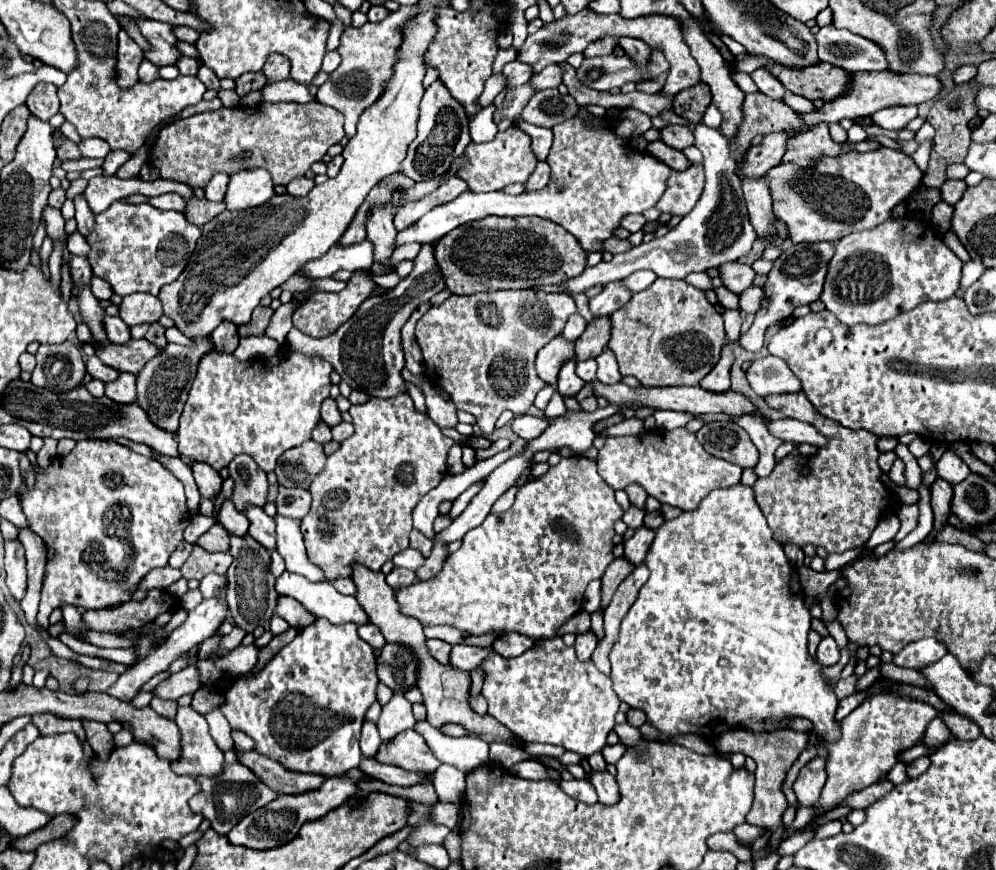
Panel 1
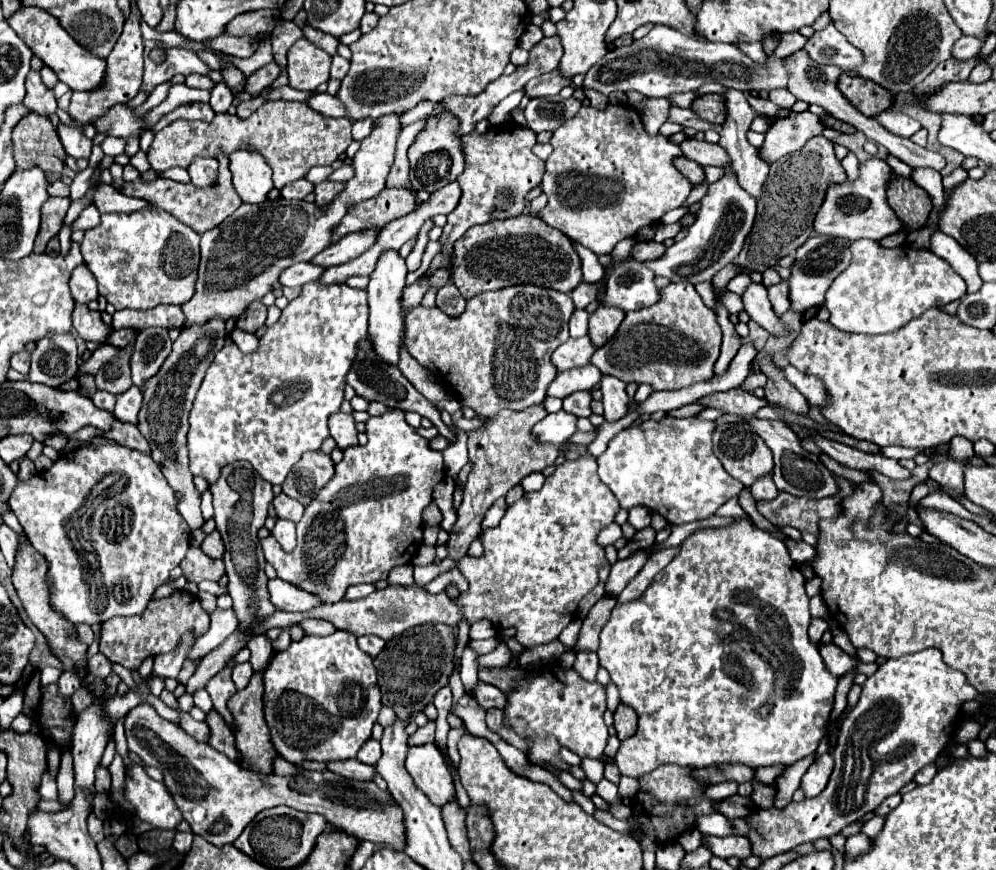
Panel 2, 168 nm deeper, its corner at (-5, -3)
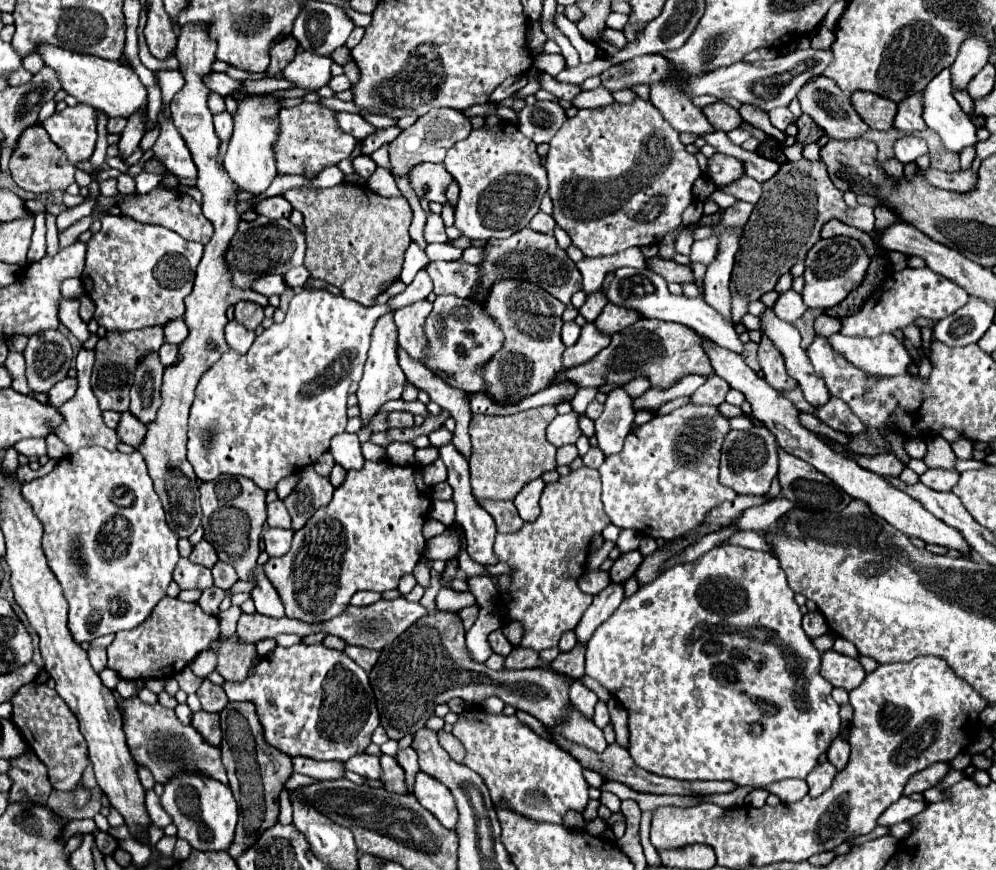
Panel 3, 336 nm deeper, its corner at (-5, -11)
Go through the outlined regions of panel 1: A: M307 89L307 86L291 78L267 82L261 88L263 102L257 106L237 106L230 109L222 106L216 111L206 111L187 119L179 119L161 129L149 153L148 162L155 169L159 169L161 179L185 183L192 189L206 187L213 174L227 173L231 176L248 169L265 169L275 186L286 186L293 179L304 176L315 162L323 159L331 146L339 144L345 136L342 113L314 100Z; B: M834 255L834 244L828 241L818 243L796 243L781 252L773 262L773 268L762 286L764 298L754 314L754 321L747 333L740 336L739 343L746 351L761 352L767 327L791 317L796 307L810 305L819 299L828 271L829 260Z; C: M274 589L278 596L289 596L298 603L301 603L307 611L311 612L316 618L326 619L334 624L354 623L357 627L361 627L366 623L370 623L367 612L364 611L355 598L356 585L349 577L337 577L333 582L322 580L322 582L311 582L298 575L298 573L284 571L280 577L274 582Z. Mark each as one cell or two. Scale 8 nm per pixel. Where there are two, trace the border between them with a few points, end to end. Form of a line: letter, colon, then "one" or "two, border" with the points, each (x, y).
A: two, border (313, 100), (303, 103), (294, 101), (263, 101)
B: one
C: two, border (332, 582), (340, 592), (353, 596)

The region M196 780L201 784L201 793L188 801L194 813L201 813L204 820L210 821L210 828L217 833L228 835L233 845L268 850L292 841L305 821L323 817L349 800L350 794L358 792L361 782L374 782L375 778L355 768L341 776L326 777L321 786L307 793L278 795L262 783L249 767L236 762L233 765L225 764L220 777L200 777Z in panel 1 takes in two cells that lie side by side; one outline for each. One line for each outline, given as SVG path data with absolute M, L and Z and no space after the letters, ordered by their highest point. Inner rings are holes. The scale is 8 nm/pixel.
M238 762L233 765L225 764L220 777L200 777L196 780L201 784L201 793L188 801L189 808L194 813L201 813L204 820L210 821L210 828L223 835L228 835L231 828L237 825L243 817L261 809L278 796L278 793L274 793L265 783L262 783L249 767Z
M359 768L350 769L341 776L326 777L321 786L309 790L307 793L293 795L278 795L261 809L243 817L237 825L231 828L228 839L233 845L249 847L255 850L268 850L279 848L281 845L292 841L301 830L305 821L314 821L323 817L325 813L336 809L349 800L350 794L359 791L361 782L374 782L375 778L366 776Z

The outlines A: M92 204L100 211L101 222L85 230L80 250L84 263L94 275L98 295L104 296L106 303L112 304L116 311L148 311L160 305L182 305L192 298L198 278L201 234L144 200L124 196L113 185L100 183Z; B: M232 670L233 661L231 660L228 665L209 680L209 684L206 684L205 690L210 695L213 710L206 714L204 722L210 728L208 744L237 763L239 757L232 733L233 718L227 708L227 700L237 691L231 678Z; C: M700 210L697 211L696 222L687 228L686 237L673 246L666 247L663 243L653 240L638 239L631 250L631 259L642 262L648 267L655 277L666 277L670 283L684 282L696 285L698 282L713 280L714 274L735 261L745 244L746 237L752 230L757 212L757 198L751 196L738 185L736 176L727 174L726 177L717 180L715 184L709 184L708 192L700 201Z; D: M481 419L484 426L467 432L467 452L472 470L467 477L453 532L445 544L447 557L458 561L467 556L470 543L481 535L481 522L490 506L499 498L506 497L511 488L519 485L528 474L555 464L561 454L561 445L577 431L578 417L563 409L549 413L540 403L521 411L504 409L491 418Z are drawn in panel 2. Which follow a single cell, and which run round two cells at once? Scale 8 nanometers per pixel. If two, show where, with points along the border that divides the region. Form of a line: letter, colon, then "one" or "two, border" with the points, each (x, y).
A: two, border (148, 206), (145, 205), (129, 213), (107, 212), (101, 214)
B: two, border (213, 709), (219, 713), (231, 728)
C: two, border (667, 248), (659, 258), (642, 262)
D: two, border (549, 413), (531, 431), (540, 441), (551, 442), (559, 447)

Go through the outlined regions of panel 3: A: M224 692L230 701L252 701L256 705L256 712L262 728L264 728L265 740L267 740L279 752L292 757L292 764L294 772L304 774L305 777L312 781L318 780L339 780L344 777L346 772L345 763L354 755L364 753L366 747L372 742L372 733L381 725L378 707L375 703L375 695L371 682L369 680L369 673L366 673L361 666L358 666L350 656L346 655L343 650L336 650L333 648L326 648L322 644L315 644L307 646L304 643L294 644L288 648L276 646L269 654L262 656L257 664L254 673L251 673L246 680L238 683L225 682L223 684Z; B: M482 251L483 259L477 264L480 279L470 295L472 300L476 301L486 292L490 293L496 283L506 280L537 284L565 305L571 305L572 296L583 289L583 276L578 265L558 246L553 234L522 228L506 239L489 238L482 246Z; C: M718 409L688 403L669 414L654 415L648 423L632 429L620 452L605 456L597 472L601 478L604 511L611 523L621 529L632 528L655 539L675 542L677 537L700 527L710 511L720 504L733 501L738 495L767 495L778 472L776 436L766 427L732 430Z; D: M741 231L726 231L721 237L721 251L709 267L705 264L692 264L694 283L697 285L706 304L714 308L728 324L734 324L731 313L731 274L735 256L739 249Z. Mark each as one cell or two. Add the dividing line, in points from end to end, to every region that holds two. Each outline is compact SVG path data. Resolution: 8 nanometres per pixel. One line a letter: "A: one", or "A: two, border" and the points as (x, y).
A: two, border (292, 758), (299, 755), (311, 759), (337, 759), (345, 762)
B: one
C: two, border (731, 429), (723, 437), (720, 446), (718, 479), (739, 494)
D: two, border (708, 267), (704, 272), (704, 291), (702, 294)

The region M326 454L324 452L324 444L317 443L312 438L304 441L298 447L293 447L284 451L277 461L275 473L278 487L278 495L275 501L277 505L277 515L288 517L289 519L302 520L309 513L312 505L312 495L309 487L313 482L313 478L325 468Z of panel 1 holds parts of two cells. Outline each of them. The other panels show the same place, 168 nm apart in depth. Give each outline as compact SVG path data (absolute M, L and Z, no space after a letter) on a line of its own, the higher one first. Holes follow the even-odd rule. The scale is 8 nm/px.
M312 438L298 447L284 451L277 461L275 473L280 486L308 489L313 478L325 468L324 444Z
M278 487L278 495L275 501L277 515L289 519L302 520L309 513L312 505L312 495L308 489L301 487Z

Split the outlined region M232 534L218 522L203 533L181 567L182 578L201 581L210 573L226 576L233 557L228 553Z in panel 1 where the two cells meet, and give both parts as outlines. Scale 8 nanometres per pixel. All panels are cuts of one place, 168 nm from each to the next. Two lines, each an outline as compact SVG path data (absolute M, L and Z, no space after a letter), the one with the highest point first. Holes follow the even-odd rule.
M218 522L197 539L196 545L209 552L228 552L232 534Z
M194 544L192 553L181 567L182 578L201 581L210 573L226 576L233 557L228 552L209 552Z

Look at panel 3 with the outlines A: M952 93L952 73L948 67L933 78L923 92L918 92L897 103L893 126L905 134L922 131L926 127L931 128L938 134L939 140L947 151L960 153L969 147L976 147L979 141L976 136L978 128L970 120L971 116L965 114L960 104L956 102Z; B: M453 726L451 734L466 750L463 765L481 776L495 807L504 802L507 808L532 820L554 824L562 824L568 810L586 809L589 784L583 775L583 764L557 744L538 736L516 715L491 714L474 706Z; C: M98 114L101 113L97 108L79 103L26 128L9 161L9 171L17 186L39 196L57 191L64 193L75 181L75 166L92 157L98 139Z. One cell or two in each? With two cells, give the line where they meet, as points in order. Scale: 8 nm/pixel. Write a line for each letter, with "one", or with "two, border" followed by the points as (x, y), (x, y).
A: two, border (923, 92), (921, 118), (926, 126)
B: one
C: two, border (41, 123), (51, 140), (74, 166)

